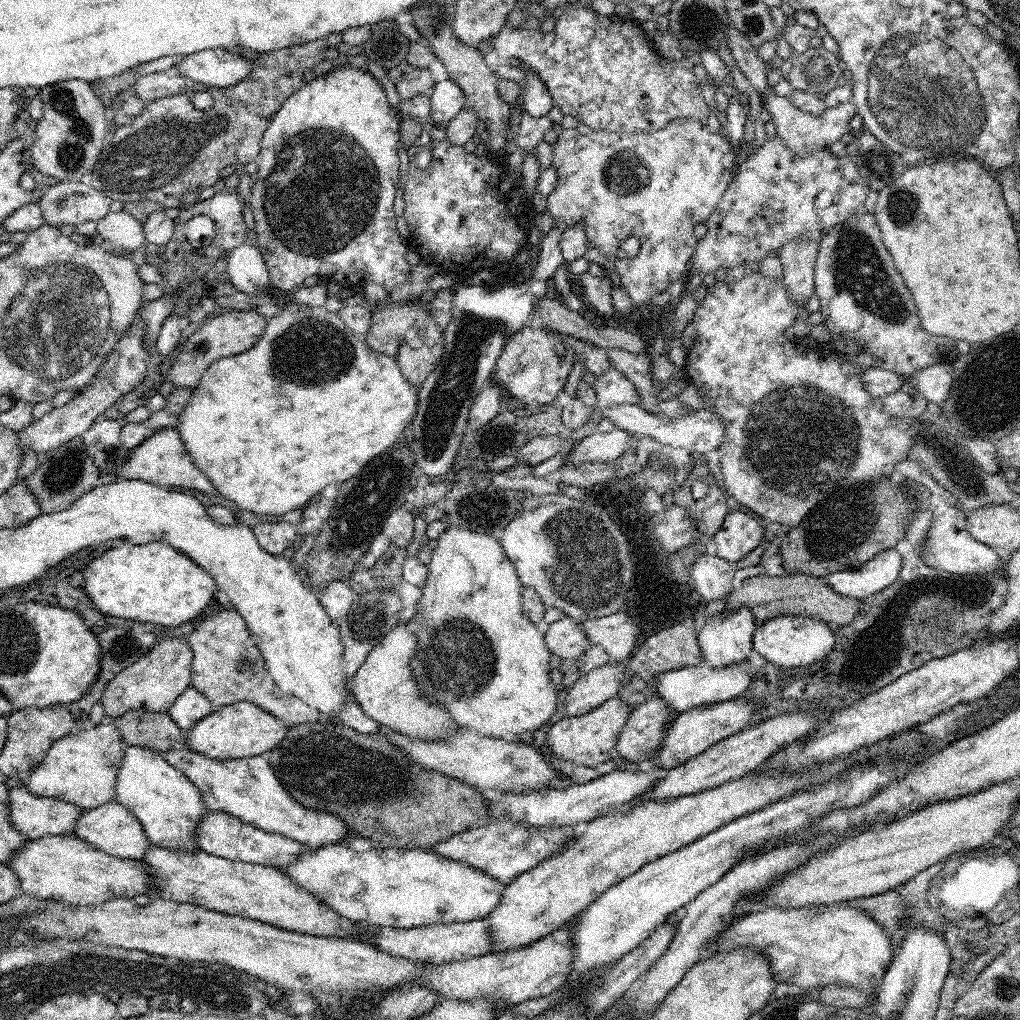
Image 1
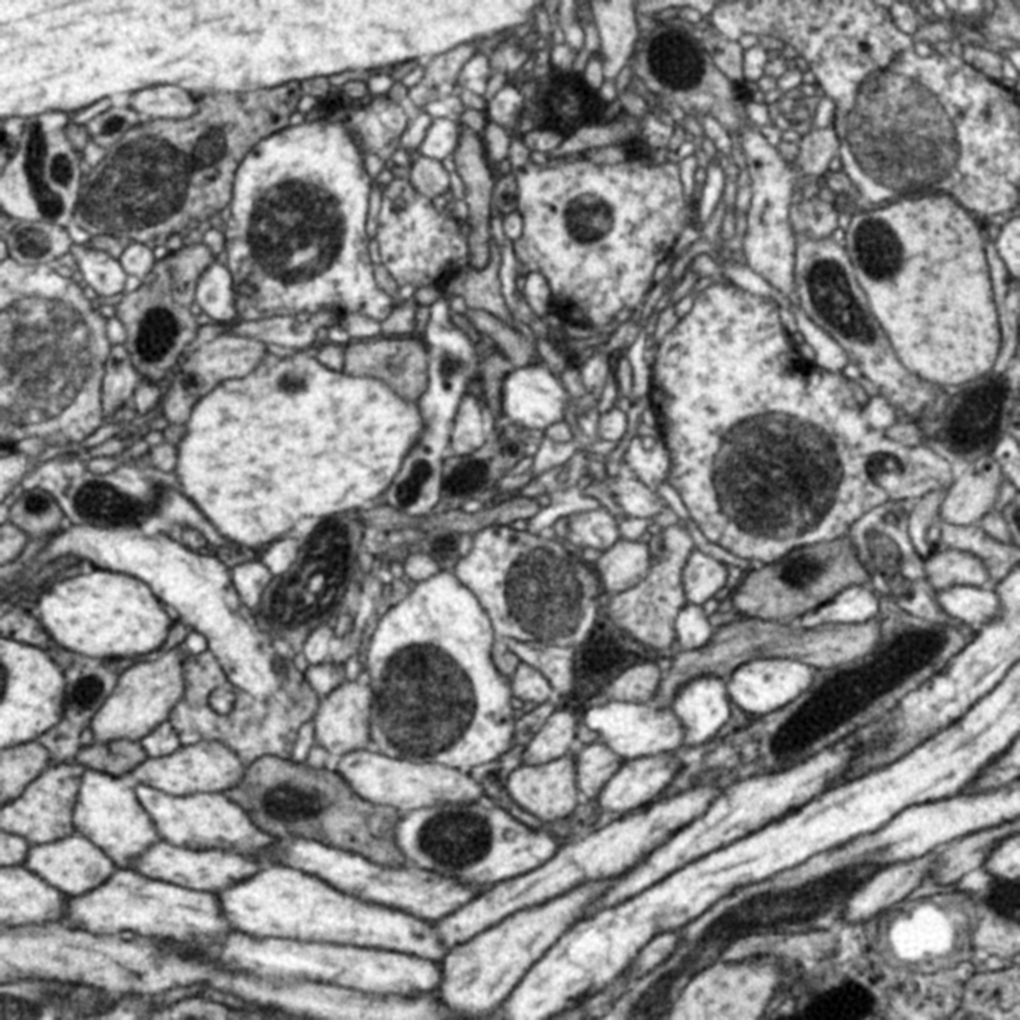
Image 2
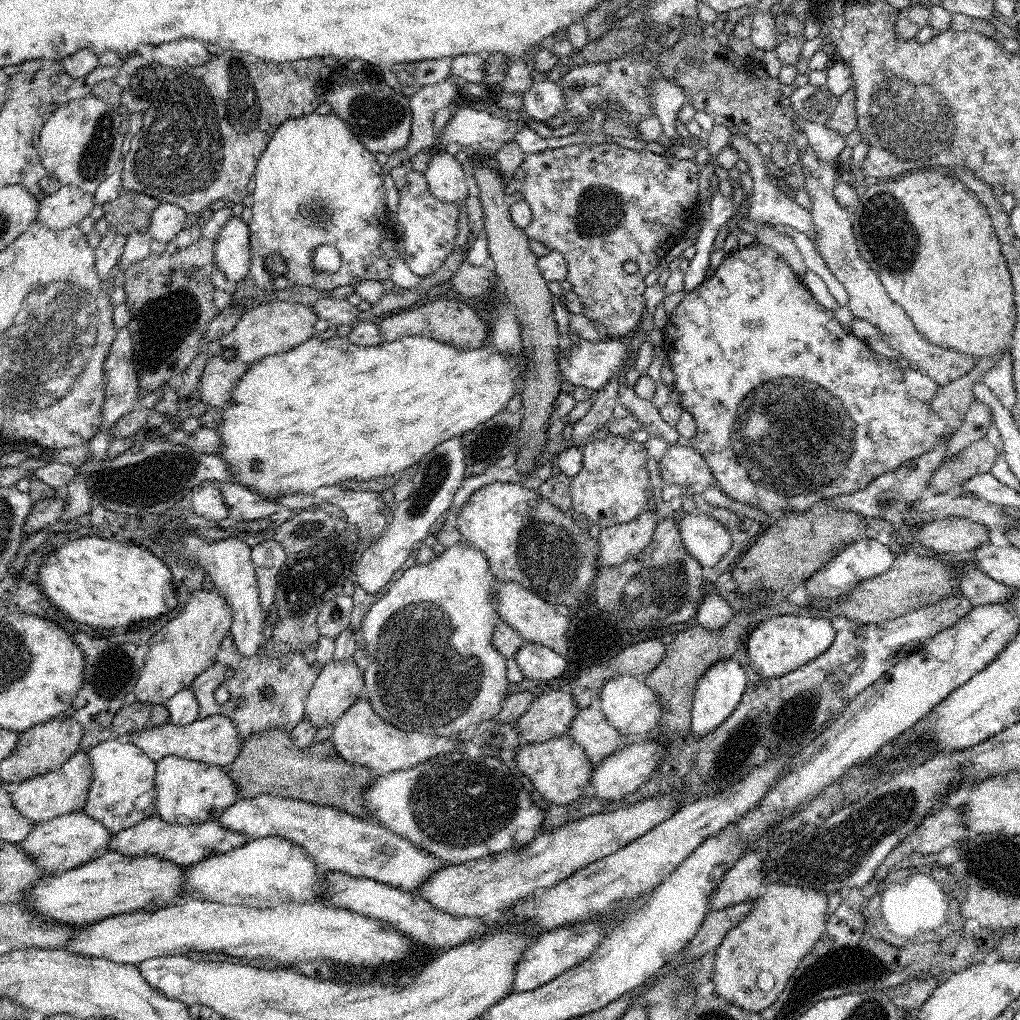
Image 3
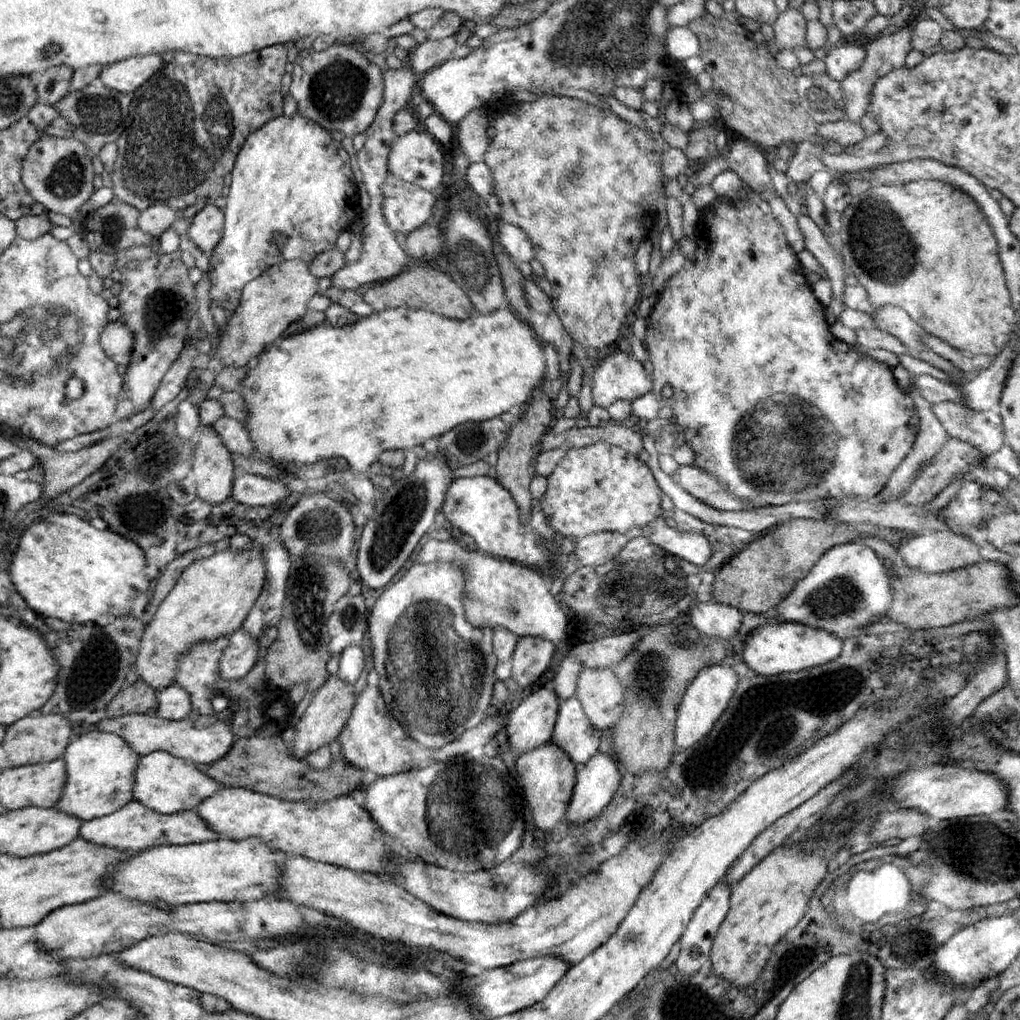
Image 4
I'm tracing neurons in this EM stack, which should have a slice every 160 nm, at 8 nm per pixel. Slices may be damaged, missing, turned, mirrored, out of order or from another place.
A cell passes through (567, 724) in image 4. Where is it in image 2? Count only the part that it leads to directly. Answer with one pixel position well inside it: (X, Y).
(597, 764)

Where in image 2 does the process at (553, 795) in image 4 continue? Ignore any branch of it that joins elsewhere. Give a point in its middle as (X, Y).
(549, 791)

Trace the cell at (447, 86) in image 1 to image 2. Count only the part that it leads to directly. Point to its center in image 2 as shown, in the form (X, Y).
(443, 135)

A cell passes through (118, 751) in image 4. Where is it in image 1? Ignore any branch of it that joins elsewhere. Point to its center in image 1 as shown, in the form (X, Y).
(171, 808)

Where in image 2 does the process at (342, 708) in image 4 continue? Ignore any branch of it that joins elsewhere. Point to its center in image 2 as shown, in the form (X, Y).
(343, 724)

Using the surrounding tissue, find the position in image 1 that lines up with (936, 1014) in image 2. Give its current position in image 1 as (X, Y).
(960, 978)

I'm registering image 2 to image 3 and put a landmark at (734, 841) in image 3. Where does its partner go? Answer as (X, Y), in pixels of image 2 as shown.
(703, 881)

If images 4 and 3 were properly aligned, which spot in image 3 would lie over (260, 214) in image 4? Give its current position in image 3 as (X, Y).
(278, 228)

